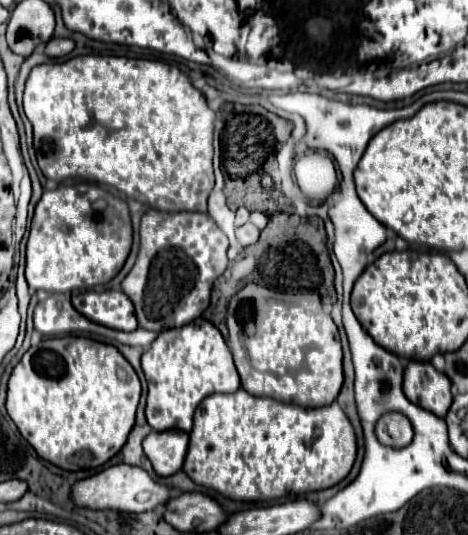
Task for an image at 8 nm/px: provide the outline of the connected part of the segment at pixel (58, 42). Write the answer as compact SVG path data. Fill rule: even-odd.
M51 39L51 41L45 45L45 51L43 51L43 53L45 53L47 57L57 59L57 57L65 57L67 53L71 53L73 47L75 47L75 43L73 43L71 39Z

